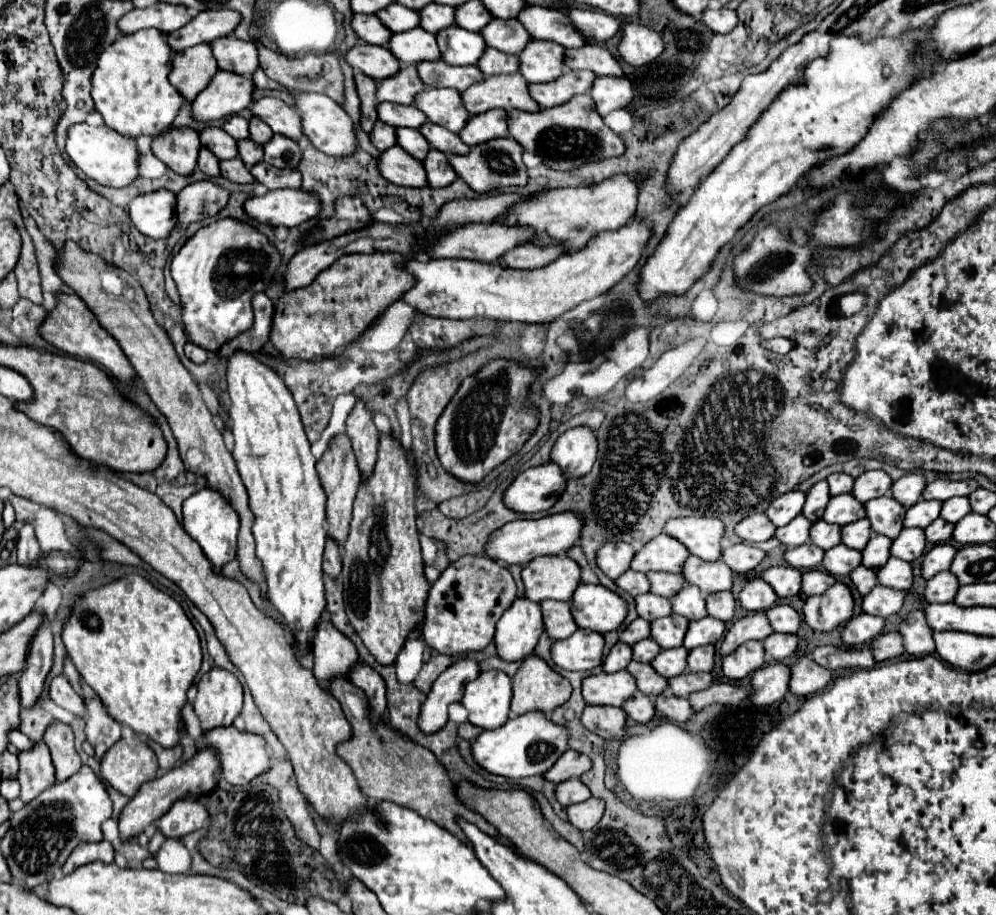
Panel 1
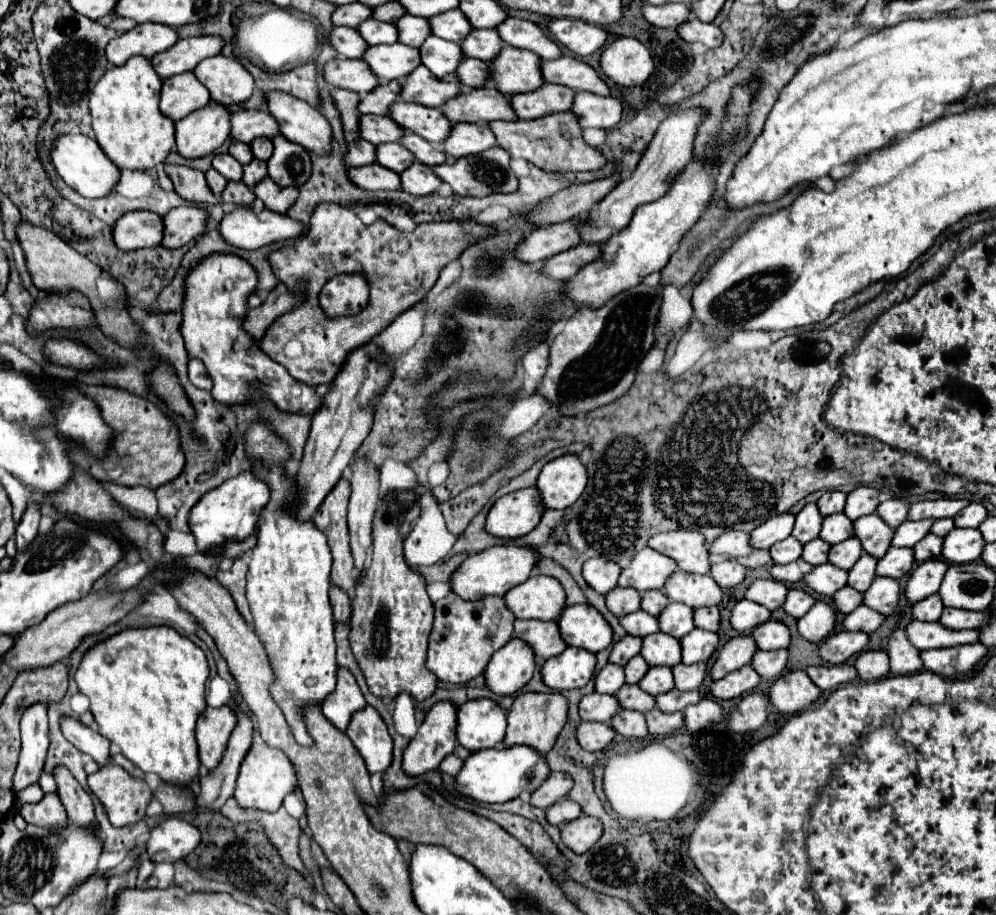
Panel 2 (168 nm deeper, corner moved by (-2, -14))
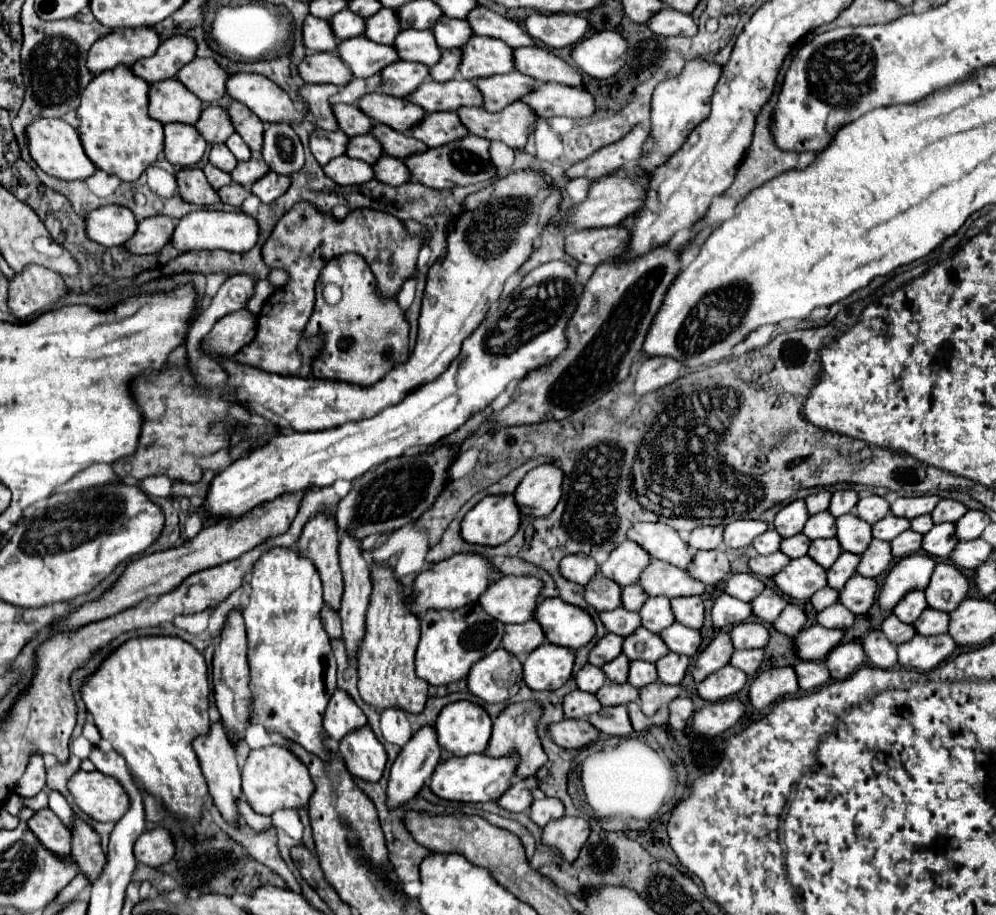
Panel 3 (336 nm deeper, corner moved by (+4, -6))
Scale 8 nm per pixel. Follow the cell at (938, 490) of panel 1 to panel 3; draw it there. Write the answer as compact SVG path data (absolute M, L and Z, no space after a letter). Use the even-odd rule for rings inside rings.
M936 494L898 498L898 500L890 506L890 512L896 514L896 516L904 516L904 518L912 520L912 518L916 518L916 516L930 514L940 500L942 500L942 496L936 496Z

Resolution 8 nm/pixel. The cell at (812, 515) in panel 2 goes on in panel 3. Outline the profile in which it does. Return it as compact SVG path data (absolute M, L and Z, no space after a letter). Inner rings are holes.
M794 500L776 514L774 528L778 530L778 534L782 538L790 538L790 536L796 536L796 534L802 532L808 518L810 518L810 514L808 514L806 502L804 500Z

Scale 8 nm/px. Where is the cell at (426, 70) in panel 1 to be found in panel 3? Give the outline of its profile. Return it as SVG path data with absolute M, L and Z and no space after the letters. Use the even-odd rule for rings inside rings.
M398 62L390 64L390 68L382 70L382 88L380 92L396 96L396 98L408 98L424 80L430 78L430 68L418 62Z

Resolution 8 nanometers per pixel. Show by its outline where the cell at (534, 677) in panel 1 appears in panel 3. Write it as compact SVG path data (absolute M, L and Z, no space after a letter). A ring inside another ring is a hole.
M516 702L516 704L508 704L498 718L494 720L492 726L492 738L488 742L486 754L488 756L504 756L508 752L512 752L512 748L516 748L520 752L520 764L518 764L518 772L520 776L532 776L538 772L538 768L542 766L542 762L548 760L542 744L540 744L540 736L538 736L538 720L542 718L542 704L540 702Z

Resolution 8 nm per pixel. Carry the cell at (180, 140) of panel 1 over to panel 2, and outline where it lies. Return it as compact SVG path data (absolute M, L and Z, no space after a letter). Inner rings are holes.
M166 164L166 172L174 182L174 190L188 202L196 204L218 204L218 198L206 184L206 178L200 170L188 166L170 166Z

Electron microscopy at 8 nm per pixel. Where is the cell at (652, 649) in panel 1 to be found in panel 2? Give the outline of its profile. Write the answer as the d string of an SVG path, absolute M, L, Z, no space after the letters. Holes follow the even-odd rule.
M634 656L626 666L624 666L624 674L626 674L626 684L638 684L638 680L646 674L648 664L644 662L642 656Z

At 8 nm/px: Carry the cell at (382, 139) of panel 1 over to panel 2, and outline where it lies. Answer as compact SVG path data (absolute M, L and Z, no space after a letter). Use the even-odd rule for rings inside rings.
M352 140L348 152L344 152L344 164L348 166L366 166L374 162L374 146L366 140Z

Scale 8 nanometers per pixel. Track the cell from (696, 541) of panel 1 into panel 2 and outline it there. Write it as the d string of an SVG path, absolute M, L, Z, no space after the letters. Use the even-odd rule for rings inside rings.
M674 530L662 532L648 540L648 546L656 552L672 558L680 570L694 572L694 574L708 574L708 546L700 532L690 530Z

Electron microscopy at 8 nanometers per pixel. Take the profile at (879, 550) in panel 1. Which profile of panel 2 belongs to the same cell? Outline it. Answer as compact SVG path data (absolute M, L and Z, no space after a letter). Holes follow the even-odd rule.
M862 554L858 562L848 570L848 586L856 588L858 592L866 592L868 584L872 584L876 576L876 558Z

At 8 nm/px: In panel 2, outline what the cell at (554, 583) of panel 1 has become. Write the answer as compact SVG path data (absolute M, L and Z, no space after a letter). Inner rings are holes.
M532 574L524 584L514 586L504 602L520 620L556 620L566 606L566 594L556 578Z

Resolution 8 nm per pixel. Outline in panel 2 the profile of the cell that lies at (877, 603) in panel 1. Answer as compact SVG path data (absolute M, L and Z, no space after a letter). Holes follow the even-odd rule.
M860 604L854 612L850 612L850 614L844 618L842 626L844 626L846 630L850 630L850 632L860 630L860 632L872 634L882 622L884 622L884 616L882 616L882 614L878 614L876 610L872 610L872 608L868 608L868 606Z

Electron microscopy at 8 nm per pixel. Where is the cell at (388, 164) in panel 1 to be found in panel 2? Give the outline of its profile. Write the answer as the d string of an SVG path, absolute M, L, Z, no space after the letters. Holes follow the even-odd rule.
M378 164L348 168L348 178L362 190L400 190L400 176Z

